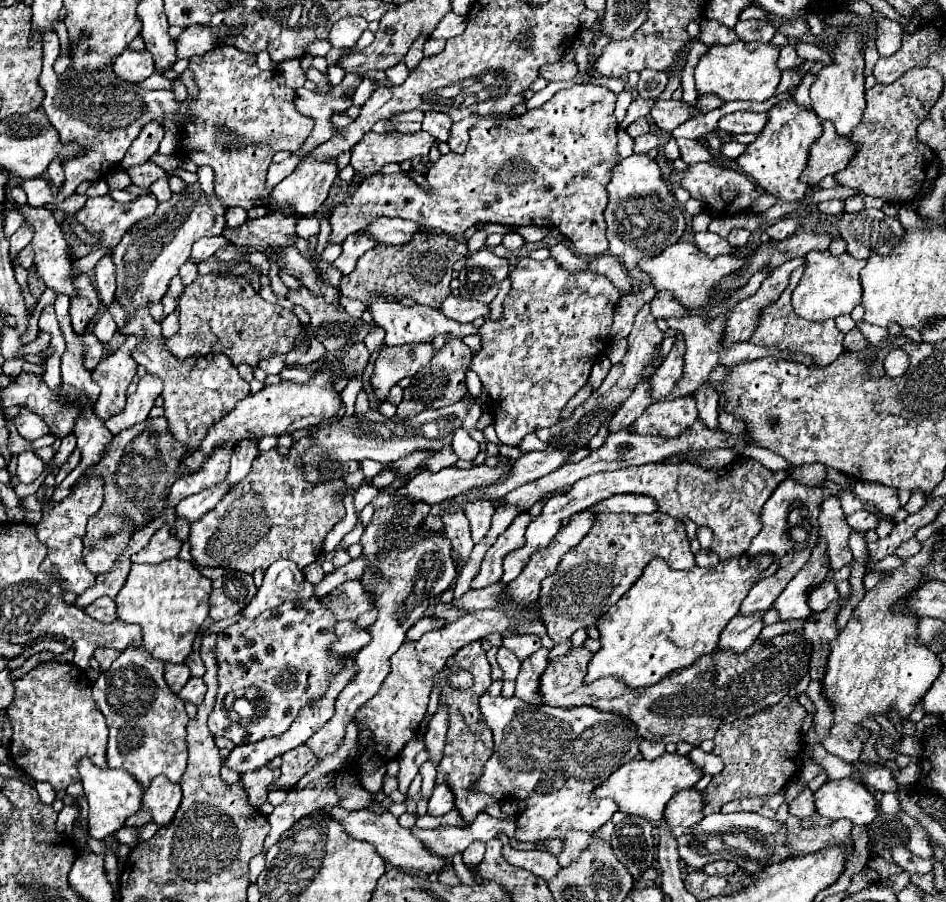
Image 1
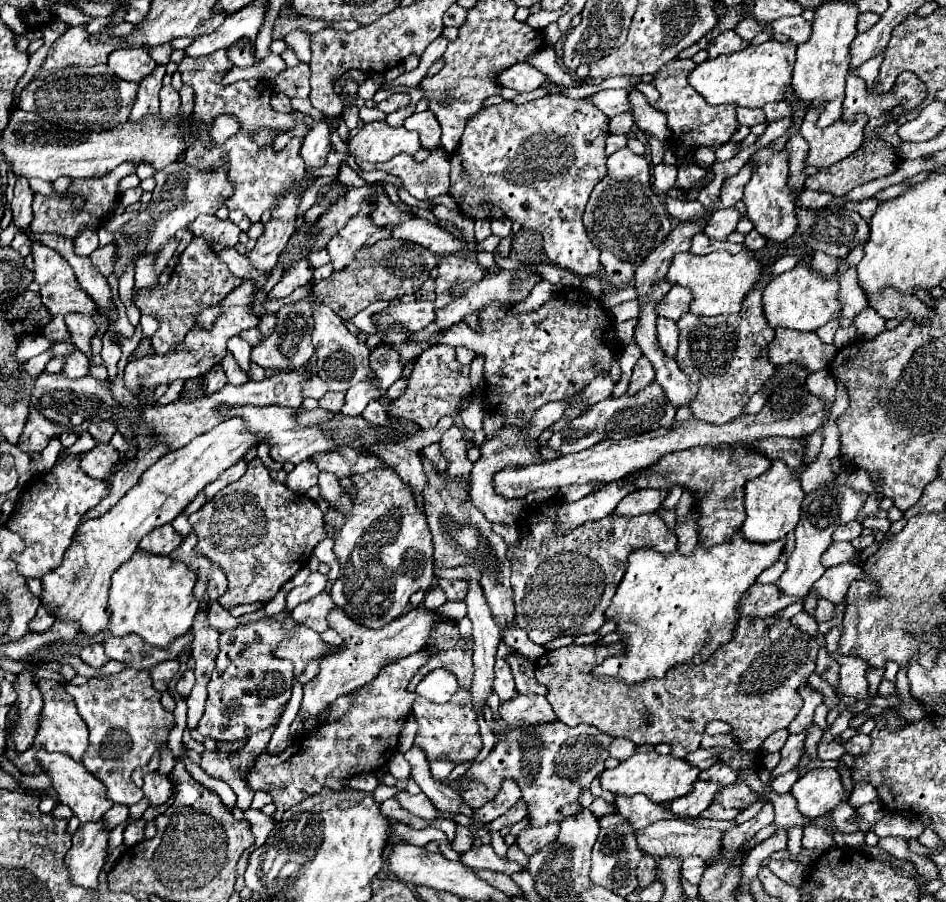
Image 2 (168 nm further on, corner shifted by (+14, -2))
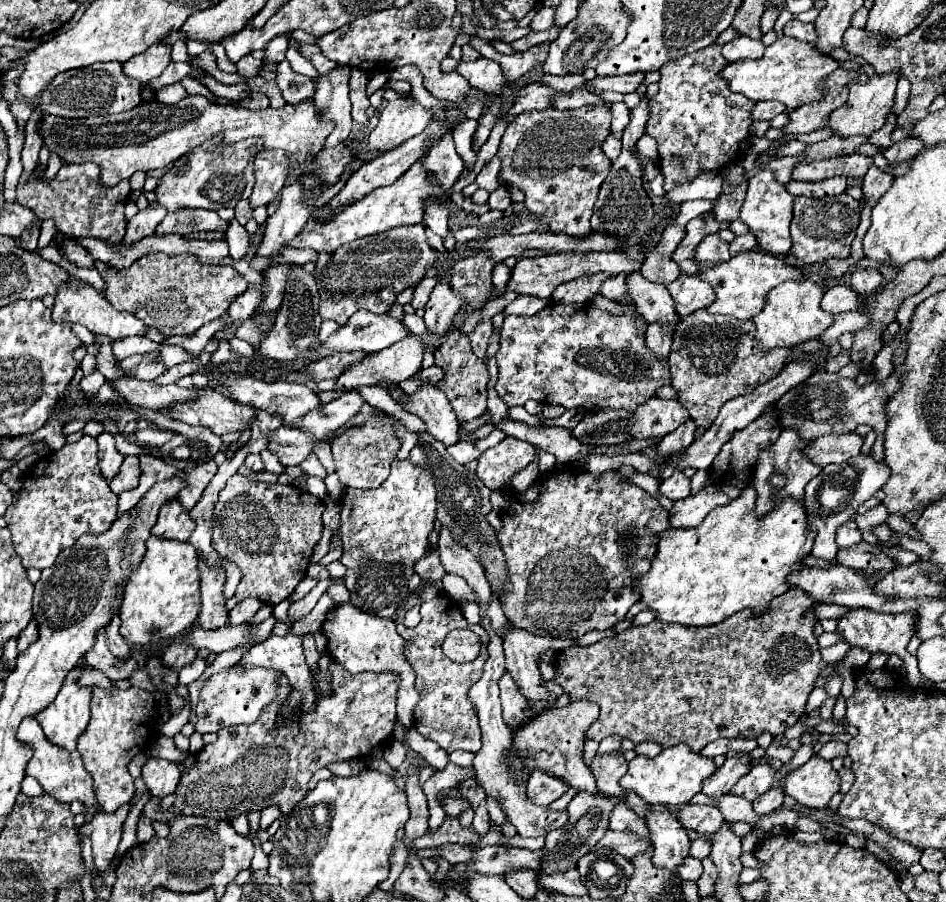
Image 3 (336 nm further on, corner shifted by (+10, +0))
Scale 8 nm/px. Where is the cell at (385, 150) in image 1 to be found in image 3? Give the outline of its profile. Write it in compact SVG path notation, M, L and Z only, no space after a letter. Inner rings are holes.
M385 90L387 108L379 116L379 124L369 134L369 150L393 150L409 138L421 134L431 120L431 112L421 104L409 104L395 90Z

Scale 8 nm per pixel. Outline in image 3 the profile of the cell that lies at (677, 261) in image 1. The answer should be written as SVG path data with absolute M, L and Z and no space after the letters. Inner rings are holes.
M749 250L749 252L739 252L737 256L733 256L729 262L723 264L715 264L715 266L707 266L703 262L697 262L699 270L697 276L701 280L705 280L707 284L713 286L715 290L715 302L709 304L709 312L711 314L727 314L733 318L753 318L755 314L759 314L765 306L765 296L769 294L769 290L773 290L777 284L785 282L785 280L801 280L803 274L785 264L783 260L779 260L773 254L761 252L761 250Z

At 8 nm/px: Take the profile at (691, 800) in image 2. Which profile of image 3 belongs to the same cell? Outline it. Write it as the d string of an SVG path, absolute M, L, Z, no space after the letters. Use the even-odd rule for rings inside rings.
M737 754L735 758L727 758L727 762L703 782L701 792L713 800L719 800L721 796L729 794L731 788L737 784L737 780L745 776L749 770L751 770L749 754Z

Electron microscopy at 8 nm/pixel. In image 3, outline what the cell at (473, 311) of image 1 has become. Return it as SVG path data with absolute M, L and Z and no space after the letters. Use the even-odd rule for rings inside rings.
M359 310L351 320L333 332L327 342L317 348L317 358L337 354L337 352L367 352L375 354L401 342L409 334L409 328L389 314L373 314L369 310Z

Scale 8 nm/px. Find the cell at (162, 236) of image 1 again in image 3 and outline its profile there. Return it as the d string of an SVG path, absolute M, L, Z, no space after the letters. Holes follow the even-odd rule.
M233 146L233 150L187 154L179 158L169 172L159 176L159 186L155 190L155 204L167 208L169 212L179 212L183 208L207 208L219 210L225 206L235 208L239 200L249 198L253 188L253 160L245 146Z

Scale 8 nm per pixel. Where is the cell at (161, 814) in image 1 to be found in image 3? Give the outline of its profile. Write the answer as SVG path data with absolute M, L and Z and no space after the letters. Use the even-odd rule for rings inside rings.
M149 758L143 766L143 780L151 792L151 796L163 798L167 794L173 794L177 790L181 772L179 766L167 760Z

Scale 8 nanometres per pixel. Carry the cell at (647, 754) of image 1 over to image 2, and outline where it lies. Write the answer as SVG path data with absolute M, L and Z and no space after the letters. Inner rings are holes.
M613 738L613 744L609 744L609 756L617 760L627 760L635 754L635 744L625 738Z

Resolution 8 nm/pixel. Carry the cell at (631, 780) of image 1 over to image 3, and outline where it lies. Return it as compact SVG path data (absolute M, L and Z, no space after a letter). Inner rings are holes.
M677 744L673 748L665 748L659 756L635 756L629 762L627 774L621 778L621 788L633 790L637 796L647 800L649 804L687 804L699 790L701 782L715 772L715 764L711 758L695 754L685 744Z

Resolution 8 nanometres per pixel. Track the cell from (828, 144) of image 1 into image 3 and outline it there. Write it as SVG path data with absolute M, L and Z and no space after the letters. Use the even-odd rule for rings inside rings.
M883 74L883 76L873 76L867 84L859 84L859 82L851 82L847 86L849 90L849 96L847 96L847 102L833 110L829 114L829 120L827 120L827 128L833 130L835 136L841 136L841 138L849 138L849 136L863 136L863 138L869 138L873 132L877 132L883 124L885 124L885 116L889 114L891 106L893 106L893 96L895 96L895 86L897 86L897 78L899 74Z

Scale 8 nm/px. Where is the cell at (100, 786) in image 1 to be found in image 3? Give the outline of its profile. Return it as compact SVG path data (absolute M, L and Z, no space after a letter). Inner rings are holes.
M25 718L25 720L21 722L19 732L17 732L17 738L19 738L21 742L27 742L27 744L33 746L33 758L29 760L29 764L27 764L27 768L25 768L25 774L27 774L27 776L33 776L35 780L39 780L39 784L45 788L45 792L47 792L49 796L53 796L53 798L57 798L59 802L65 802L65 804L71 804L73 800L79 800L79 802L83 802L85 806L95 808L97 812L101 810L101 804L97 802L97 796L95 796L93 778L91 778L91 774L85 770L83 760L81 760L81 756L79 756L77 750L75 750L75 752L69 752L69 750L65 750L65 748L59 748L59 746L51 744L51 742L45 738L45 734L43 734L43 730L41 730L41 726L39 726L39 722L37 722L35 718Z

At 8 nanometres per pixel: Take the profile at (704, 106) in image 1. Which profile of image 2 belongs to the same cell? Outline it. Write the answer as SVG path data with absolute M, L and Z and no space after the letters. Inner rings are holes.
M675 58L665 68L659 68L659 72L653 76L653 86L659 90L659 100L651 104L655 110L663 112L667 116L667 128L671 130L669 144L673 146L687 146L687 148L713 148L727 144L731 136L737 132L737 116L735 116L735 104L721 104L721 106L709 106L703 96L699 96L687 82L689 72L697 64L693 60L681 60Z

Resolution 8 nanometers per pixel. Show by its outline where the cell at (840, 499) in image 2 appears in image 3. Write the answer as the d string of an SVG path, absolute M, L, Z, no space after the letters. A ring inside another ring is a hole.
M857 456L843 464L829 464L825 466L807 486L805 486L805 512L809 518L809 530L815 534L811 556L821 560L833 560L837 554L835 532L841 524L851 520L857 514L857 508L869 500L891 476L887 464L877 464L871 456Z

